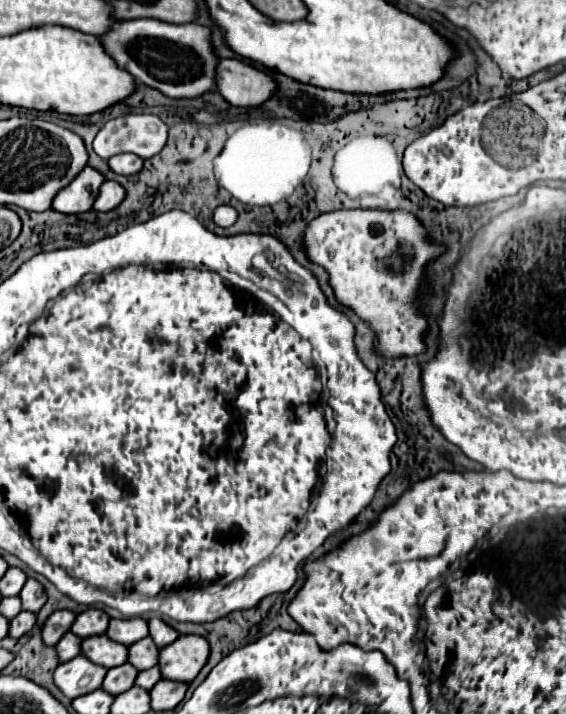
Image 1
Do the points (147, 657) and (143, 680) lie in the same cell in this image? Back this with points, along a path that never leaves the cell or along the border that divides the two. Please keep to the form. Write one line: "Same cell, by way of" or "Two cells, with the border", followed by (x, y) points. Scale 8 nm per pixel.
Two cells, with the border (140, 672), (152, 669), (153, 667), (155, 667), (155, 665), (158, 665)

